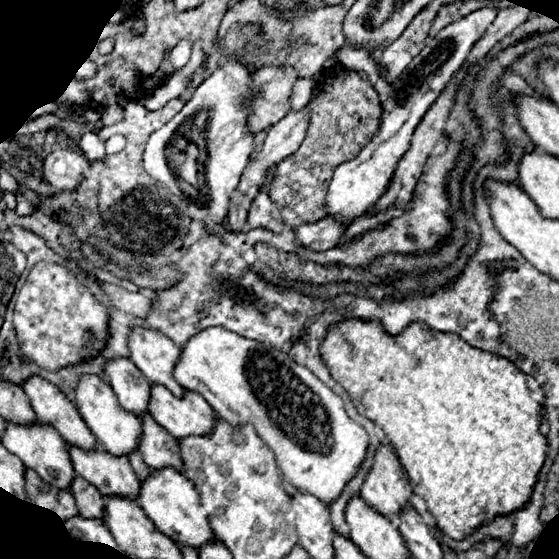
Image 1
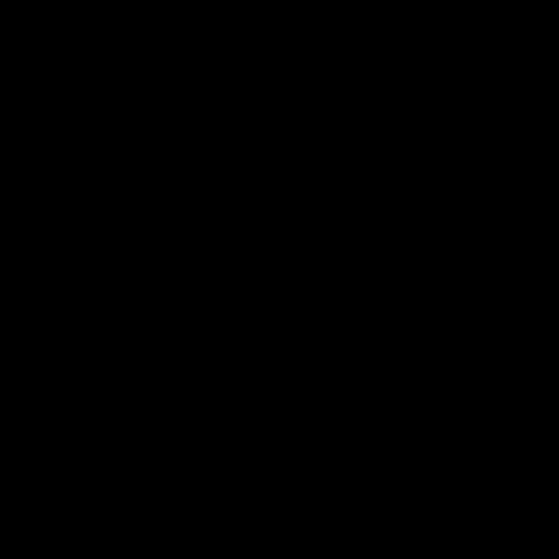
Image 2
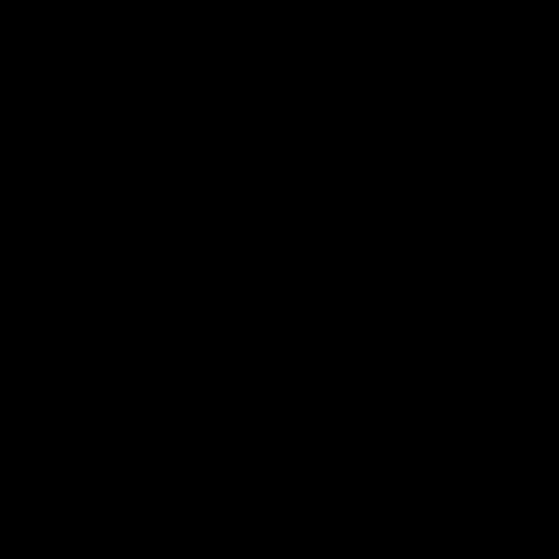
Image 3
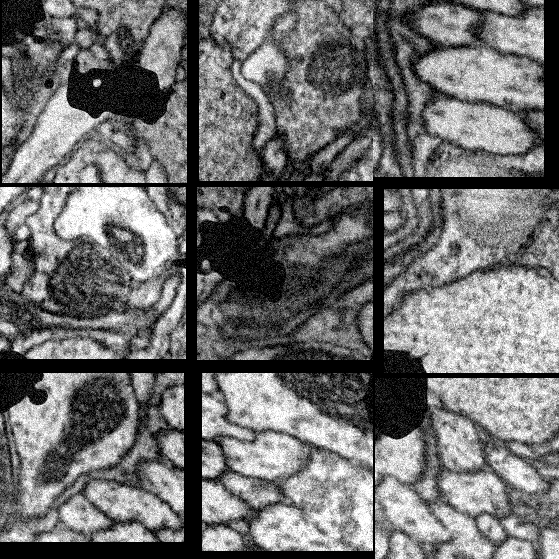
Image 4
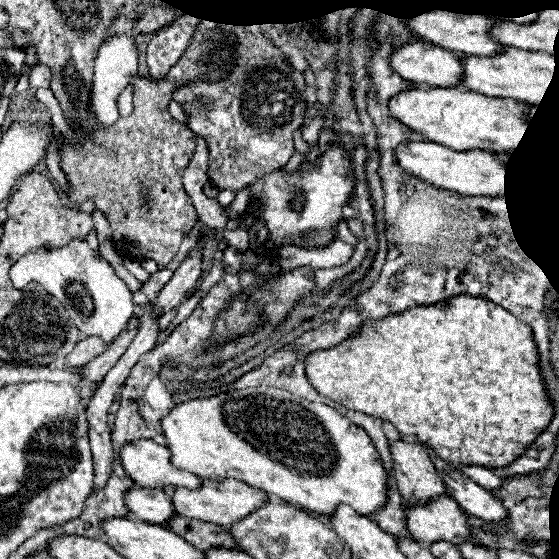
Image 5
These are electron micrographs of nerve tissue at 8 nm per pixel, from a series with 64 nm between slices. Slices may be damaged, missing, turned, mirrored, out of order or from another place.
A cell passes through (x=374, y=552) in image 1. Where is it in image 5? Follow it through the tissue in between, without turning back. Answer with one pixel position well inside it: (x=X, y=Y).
(x=443, y=520)

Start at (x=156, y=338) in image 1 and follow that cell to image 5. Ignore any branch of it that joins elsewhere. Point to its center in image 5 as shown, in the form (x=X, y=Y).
(x=147, y=461)

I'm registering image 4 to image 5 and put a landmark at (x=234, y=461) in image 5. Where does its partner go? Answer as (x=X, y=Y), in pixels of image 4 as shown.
(x=298, y=423)

